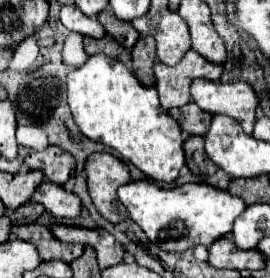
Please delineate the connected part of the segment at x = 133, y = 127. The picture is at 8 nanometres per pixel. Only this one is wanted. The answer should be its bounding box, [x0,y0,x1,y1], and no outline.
[68,55,184,183]

